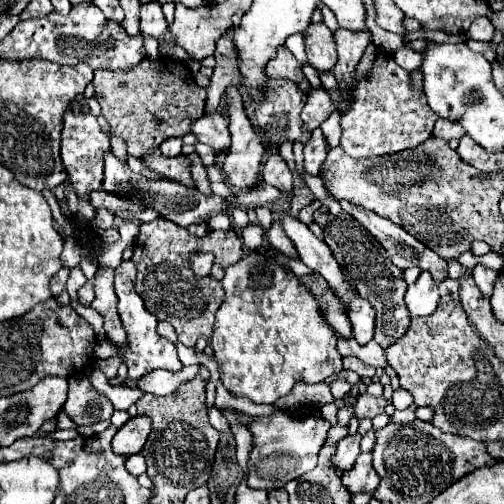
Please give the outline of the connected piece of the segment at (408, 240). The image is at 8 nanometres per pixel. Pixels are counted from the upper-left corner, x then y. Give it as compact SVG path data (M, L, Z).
M340 201L340 205L342 205L342 209L344 209L348 215L352 215L356 221L360 221L360 225L364 225L364 229L368 229L368 233L372 233L372 237L376 237L376 241L380 241L380 245L384 245L388 257L392 259L392 263L394 263L396 267L408 269L408 267L418 265L420 269L430 271L430 275L432 275L434 281L446 279L446 261L444 261L442 257L438 257L432 249L424 247L416 237L408 235L400 225L396 225L394 221L390 221L390 219L386 219L386 217L380 217L380 215L376 215L376 213L364 209L364 207L352 205L350 201Z

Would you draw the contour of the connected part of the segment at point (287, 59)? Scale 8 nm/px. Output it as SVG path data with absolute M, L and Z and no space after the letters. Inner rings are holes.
M284 45L280 49L276 49L276 57L272 61L268 61L268 69L264 71L264 75L268 79L288 79L288 81L294 81L300 87L300 91L304 91L304 93L310 91L310 83L304 77L300 63L296 61L296 57Z

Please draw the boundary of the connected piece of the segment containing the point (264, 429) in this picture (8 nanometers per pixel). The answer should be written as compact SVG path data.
M276 411L270 417L254 417L250 431L254 437L254 449L250 453L250 477L248 487L252 489L282 489L288 481L308 473L316 465L316 457L326 441L330 421L324 417L294 417L284 411Z

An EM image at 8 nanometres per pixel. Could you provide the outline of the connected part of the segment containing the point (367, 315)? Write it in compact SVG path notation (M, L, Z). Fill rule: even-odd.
M354 295L348 305L348 317L352 323L354 339L360 345L366 345L374 335L374 309L372 309L372 305L368 301L364 301L362 297Z

